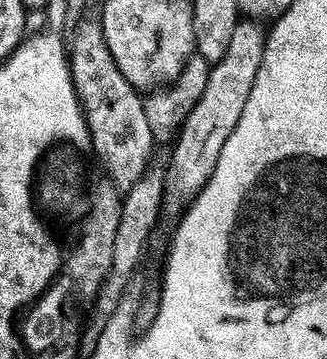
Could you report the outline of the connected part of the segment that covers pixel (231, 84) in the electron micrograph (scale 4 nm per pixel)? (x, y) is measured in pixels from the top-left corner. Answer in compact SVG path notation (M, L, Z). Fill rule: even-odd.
M253 19L238 20L223 57L210 66L207 86L201 99L197 101L197 105L178 130L175 139L177 143L165 168L160 213L160 218L164 222L167 220L173 223L180 220L182 213L191 206L199 191L209 182L211 174L214 173L215 163L219 159L219 151L230 138L243 108L246 107L265 50L267 35L264 28L261 29L258 25L260 24Z

